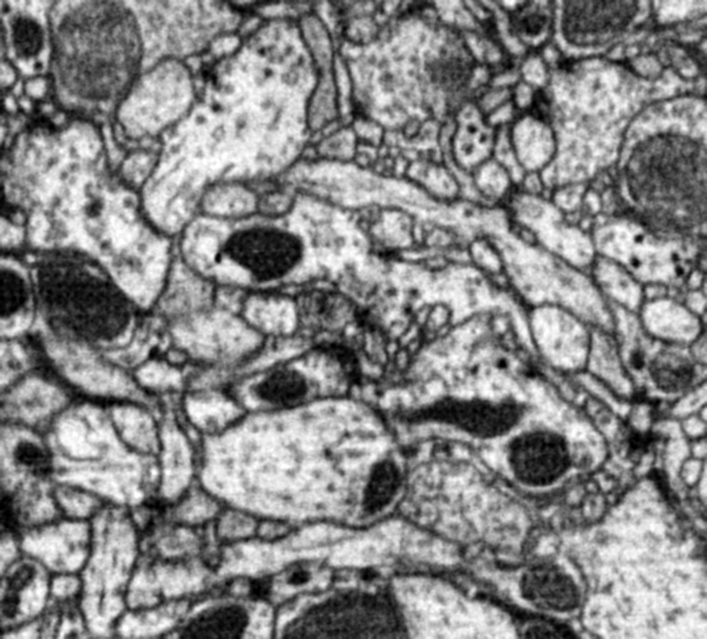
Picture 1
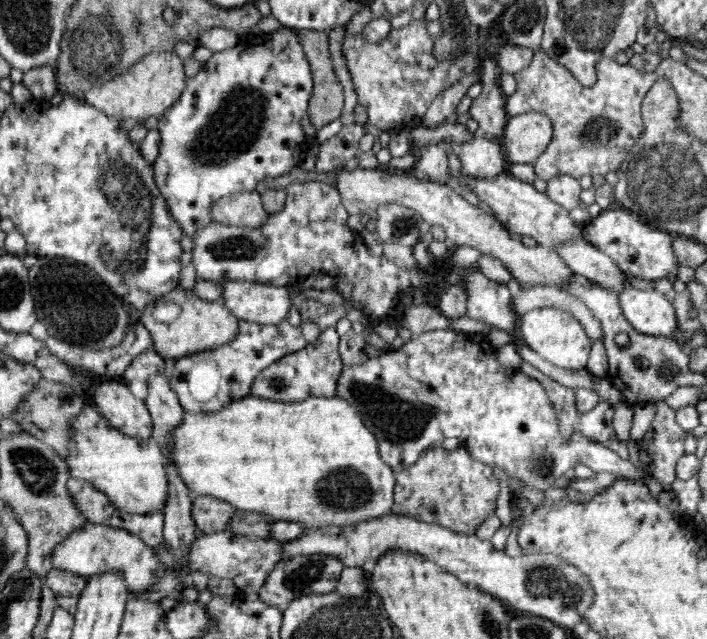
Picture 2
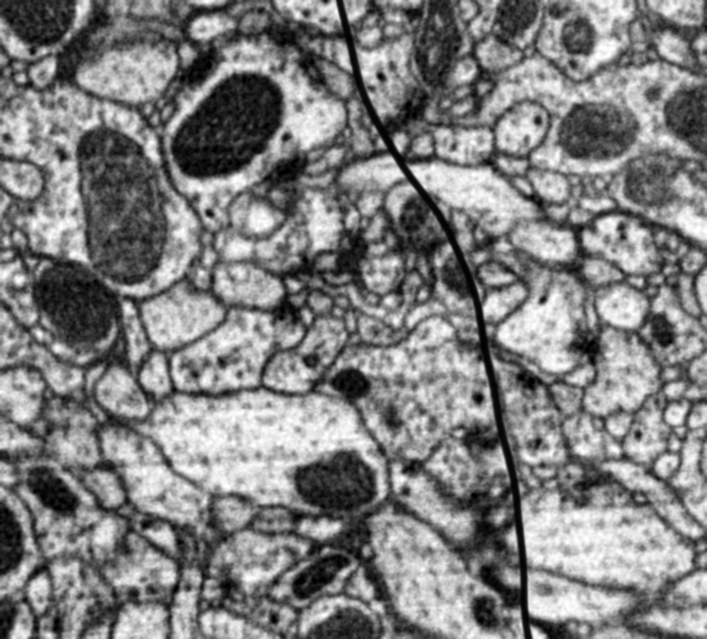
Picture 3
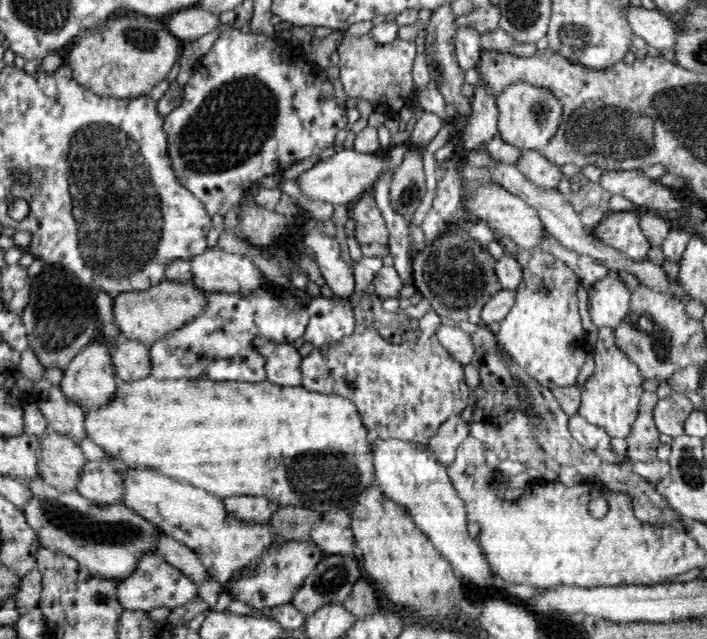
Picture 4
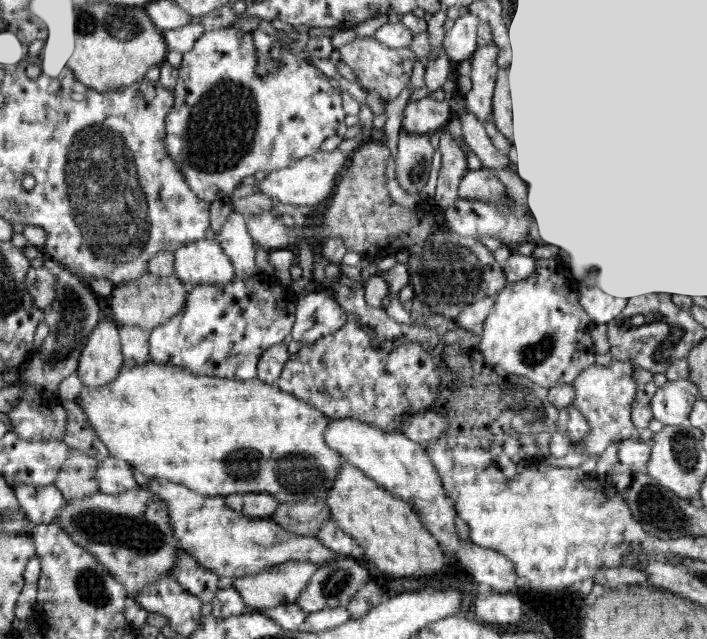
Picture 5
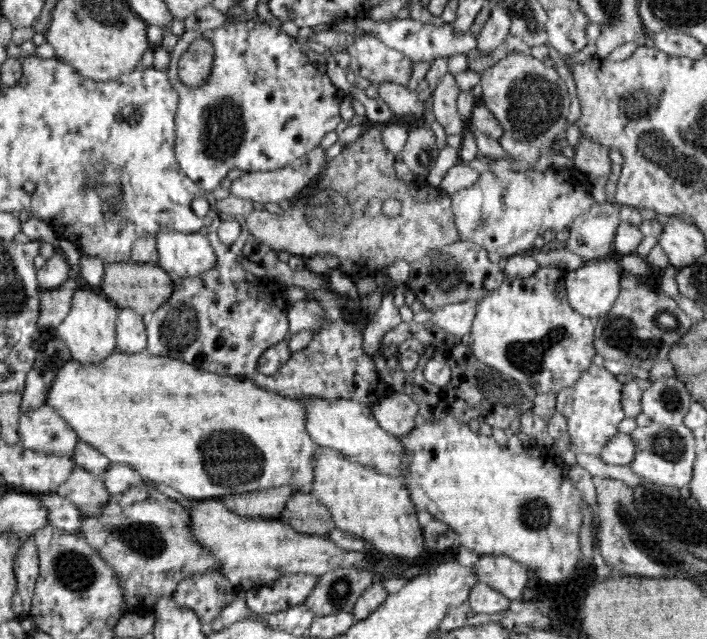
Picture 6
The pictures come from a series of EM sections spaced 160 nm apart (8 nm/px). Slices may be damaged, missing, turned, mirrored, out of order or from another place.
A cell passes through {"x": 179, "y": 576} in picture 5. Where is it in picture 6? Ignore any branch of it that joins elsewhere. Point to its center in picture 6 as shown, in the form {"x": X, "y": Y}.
{"x": 209, "y": 594}

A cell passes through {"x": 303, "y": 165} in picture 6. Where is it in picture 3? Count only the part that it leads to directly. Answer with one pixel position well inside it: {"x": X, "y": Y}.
{"x": 493, "y": 203}

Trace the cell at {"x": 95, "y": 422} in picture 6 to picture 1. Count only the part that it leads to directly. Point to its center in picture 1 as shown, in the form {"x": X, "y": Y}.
{"x": 334, "y": 459}

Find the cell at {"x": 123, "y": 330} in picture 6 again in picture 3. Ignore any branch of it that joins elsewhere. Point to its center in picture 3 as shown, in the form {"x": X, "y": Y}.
{"x": 154, "y": 378}

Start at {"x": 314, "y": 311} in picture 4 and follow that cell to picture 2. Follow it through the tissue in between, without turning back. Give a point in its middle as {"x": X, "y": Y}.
{"x": 315, "y": 373}

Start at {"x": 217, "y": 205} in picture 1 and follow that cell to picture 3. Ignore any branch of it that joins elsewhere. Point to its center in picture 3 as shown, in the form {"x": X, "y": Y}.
{"x": 250, "y": 214}

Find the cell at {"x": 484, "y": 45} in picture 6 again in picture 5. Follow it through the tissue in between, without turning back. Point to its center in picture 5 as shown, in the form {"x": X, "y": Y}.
{"x": 484, "y": 70}

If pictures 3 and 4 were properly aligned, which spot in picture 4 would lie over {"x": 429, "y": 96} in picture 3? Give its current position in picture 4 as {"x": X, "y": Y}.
{"x": 438, "y": 90}

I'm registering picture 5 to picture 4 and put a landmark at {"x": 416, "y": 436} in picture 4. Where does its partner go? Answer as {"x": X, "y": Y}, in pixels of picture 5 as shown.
{"x": 405, "y": 438}

